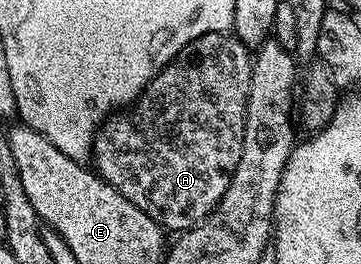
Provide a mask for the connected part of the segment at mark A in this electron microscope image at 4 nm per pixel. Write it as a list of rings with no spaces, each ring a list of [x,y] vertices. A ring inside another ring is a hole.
[[[233,33],[205,34],[192,40],[167,66],[155,74],[152,81],[146,85],[145,91],[138,97],[137,102],[133,103],[125,112],[118,112],[107,118],[99,126],[98,133],[94,135],[92,147],[93,169],[108,184],[112,184],[112,188],[116,188],[116,192],[120,192],[120,196],[124,196],[132,204],[136,204],[136,208],[140,208],[140,212],[152,216],[152,220],[159,226],[167,231],[174,230],[173,232],[190,230],[196,223],[204,220],[213,212],[232,180],[232,172],[236,168],[236,164],[240,164],[240,156],[244,148],[244,120],[248,108],[251,65],[251,51],[240,39],[234,37]]]

